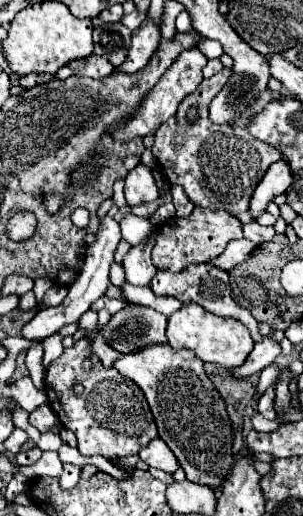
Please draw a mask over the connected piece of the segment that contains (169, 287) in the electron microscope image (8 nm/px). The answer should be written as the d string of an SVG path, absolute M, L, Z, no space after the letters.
M203 263L203 265L189 265L189 269L183 269L181 273L169 273L169 271L159 271L157 277L153 277L153 285L151 285L155 295L173 295L175 299L181 299L183 303L197 303L201 307L205 307L207 311L215 313L215 315L223 315L223 317L233 317L241 323L245 323L251 331L253 341L261 341L263 335L259 333L259 323L255 321L255 317L249 313L249 309L241 309L233 297L231 297L231 285L229 285L229 273Z

